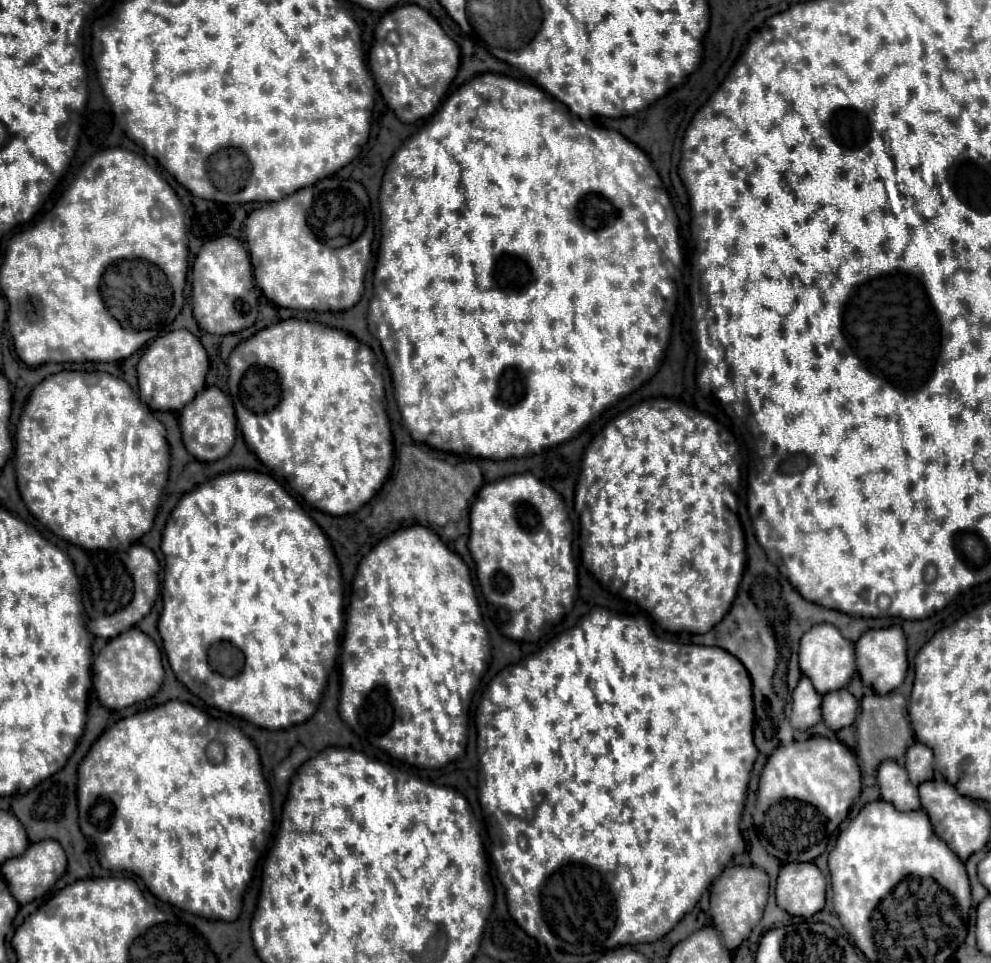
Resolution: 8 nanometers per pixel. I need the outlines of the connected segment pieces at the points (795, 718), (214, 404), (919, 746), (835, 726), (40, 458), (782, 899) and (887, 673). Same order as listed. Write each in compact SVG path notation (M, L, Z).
M805 675L799 679L793 689L793 707L791 707L791 725L795 729L809 729L821 721L821 695L815 691L811 679Z
M206 387L179 413L179 427L183 435L183 443L189 451L199 461L217 461L225 457L233 443L235 443L235 411L231 405L231 399L217 387Z
M913 743L907 749L905 769L909 773L911 783L919 785L933 777L933 751L923 743Z
M847 689L823 695L823 721L833 731L849 727L855 721L857 709L859 703Z
M59 371L55 375L49 375L43 379L33 393L29 395L29 401L21 413L17 435L15 435L15 457L17 457L17 485L21 491L21 497L27 505L27 509L57 537L83 547L87 551L95 549L113 549L113 551L125 551L131 543L135 543L141 535L145 535L155 519L155 511L159 505L159 497L163 493L163 487L167 483L169 475L169 445L165 439L165 427L159 419L139 401L139 397L133 393L133 389L119 377L113 377L109 373L79 373L79 371Z
M787 863L781 867L775 895L777 905L789 915L813 917L825 905L825 875L815 863Z
M901 627L869 629L867 633L863 633L861 639L855 643L855 659L857 659L857 671L865 685L873 687L879 695L897 689L907 675L907 645Z

